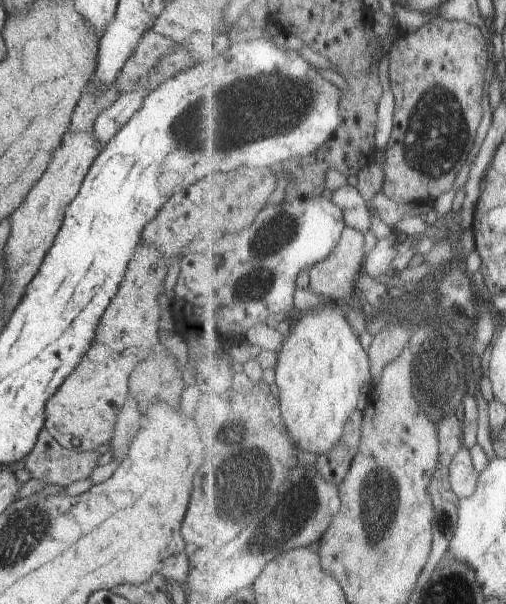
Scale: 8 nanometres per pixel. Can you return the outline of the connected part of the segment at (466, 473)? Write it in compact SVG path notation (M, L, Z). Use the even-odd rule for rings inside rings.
M465 446L449 470L452 488L462 497L473 496L480 485L482 472L475 466L472 449Z

